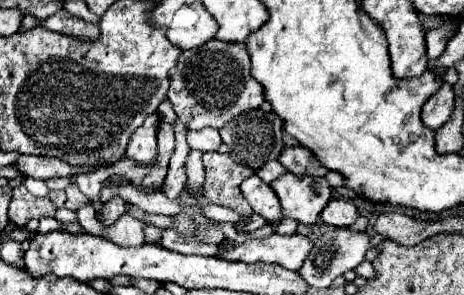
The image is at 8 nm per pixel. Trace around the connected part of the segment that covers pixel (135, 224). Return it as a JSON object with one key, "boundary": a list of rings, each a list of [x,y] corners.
{"boundary":[[[123,214],[121,222],[115,222],[111,228],[103,228],[103,236],[121,246],[141,246],[145,244],[143,228],[145,228],[143,222],[135,220],[129,214]]]}

